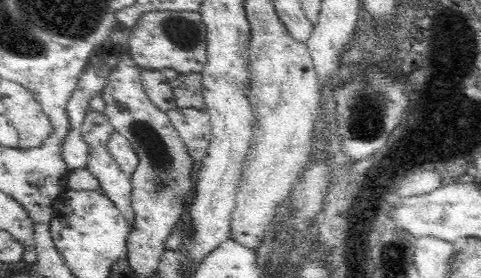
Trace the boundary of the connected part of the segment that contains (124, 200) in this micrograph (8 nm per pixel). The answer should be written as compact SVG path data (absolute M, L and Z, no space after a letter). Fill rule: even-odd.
M87 106L83 124L81 126L81 132L89 149L89 158L87 159L86 169L100 182L100 191L123 213L123 216L127 221L127 227L129 227L129 232L131 232L132 224L134 223L132 177L127 176L127 174L121 170L121 167L109 152L108 142L111 133L115 132L114 126L104 112L97 112L90 106Z

